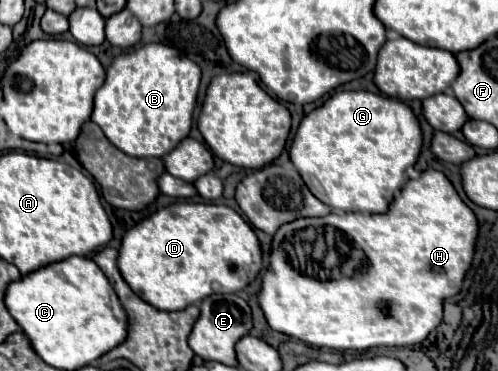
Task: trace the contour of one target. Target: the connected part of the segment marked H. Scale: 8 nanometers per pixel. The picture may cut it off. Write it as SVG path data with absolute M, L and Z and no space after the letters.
M427 170L417 180L409 180L405 188L401 190L401 196L397 196L385 214L329 214L325 218L301 218L295 222L289 222L277 230L273 236L273 254L271 254L271 266L263 274L263 288L259 292L259 304L265 312L265 318L269 326L277 332L283 332L291 338L297 338L305 344L319 346L319 348L331 348L331 350L367 350L375 346L413 346L423 342L439 324L443 322L443 302L455 294L461 292L463 278L469 272L475 256L475 246L479 238L479 220L473 214L473 210L463 202L451 180L439 172L439 170Z

